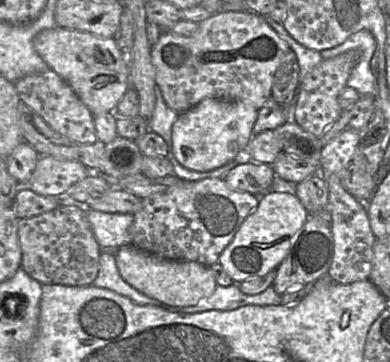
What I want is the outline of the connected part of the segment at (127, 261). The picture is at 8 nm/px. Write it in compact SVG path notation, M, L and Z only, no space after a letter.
M131 243L118 249L115 260L118 272L125 282L145 296L170 306L195 306L210 297L217 286L210 266L195 261L165 259Z

